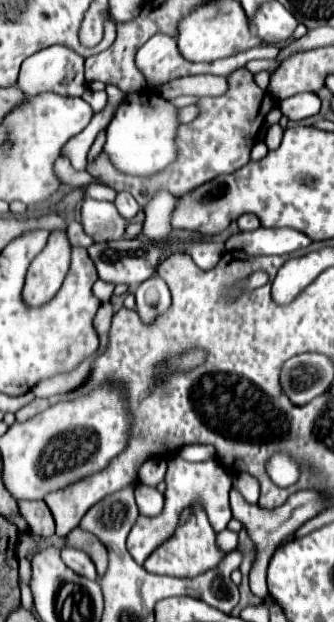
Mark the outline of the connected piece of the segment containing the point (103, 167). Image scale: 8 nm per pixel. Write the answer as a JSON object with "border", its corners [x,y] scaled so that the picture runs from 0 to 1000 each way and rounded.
{"border":[[[734,108],[698,114],[680,127],[686,127],[686,146],[662,156],[608,156],[590,166],[602,172],[596,188],[536,204],[536,214],[530,214],[536,252],[512,268],[464,281],[464,288],[458,285],[410,288],[410,285],[386,285],[386,281],[344,275],[344,268],[326,262],[314,246],[302,246],[278,265],[260,265],[260,275],[296,291],[308,291],[314,297],[338,301],[344,307],[386,307],[422,333],[440,330],[458,307],[470,307],[476,301],[500,304],[524,317],[542,317],[548,310],[578,307],[584,301],[644,288],[662,278],[710,275],[716,268],[728,268],[740,259],[749,259],[751,236],[763,233],[763,223],[793,195],[793,185],[817,172],[829,172],[829,162],[811,159],[805,150],[781,146],[763,137],[757,121]]]}

